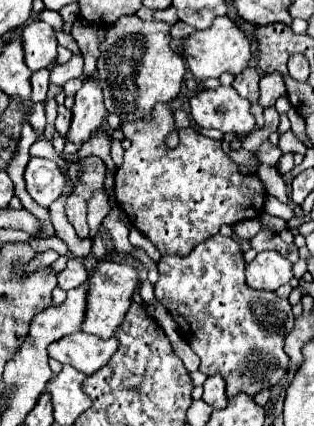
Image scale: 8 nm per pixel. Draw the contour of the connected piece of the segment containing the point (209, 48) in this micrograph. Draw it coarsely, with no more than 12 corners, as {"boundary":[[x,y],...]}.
{"boundary":[[229,19],[183,41],[195,79],[241,73],[251,41]]}

